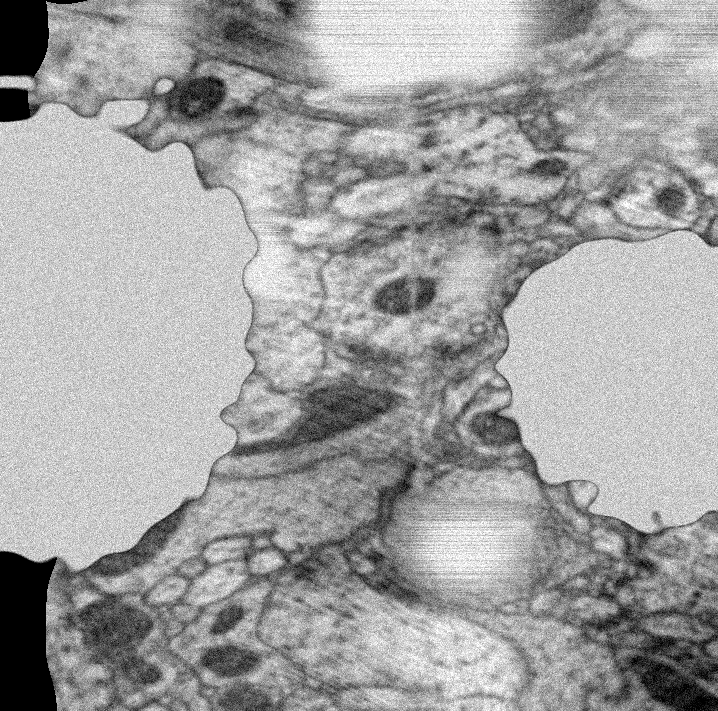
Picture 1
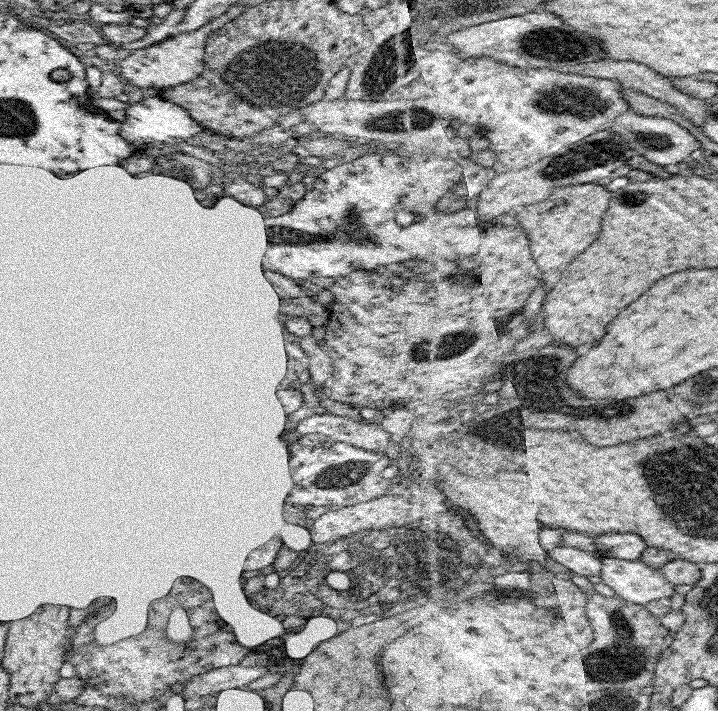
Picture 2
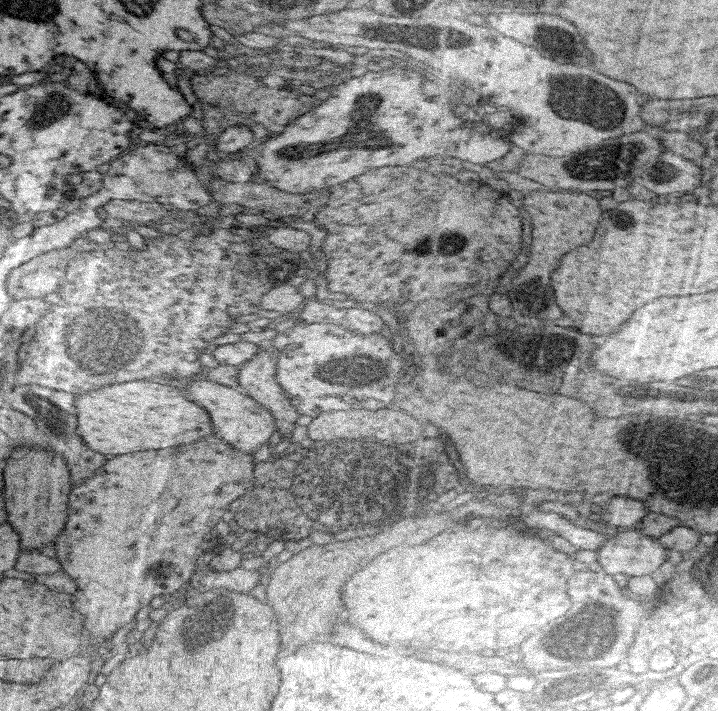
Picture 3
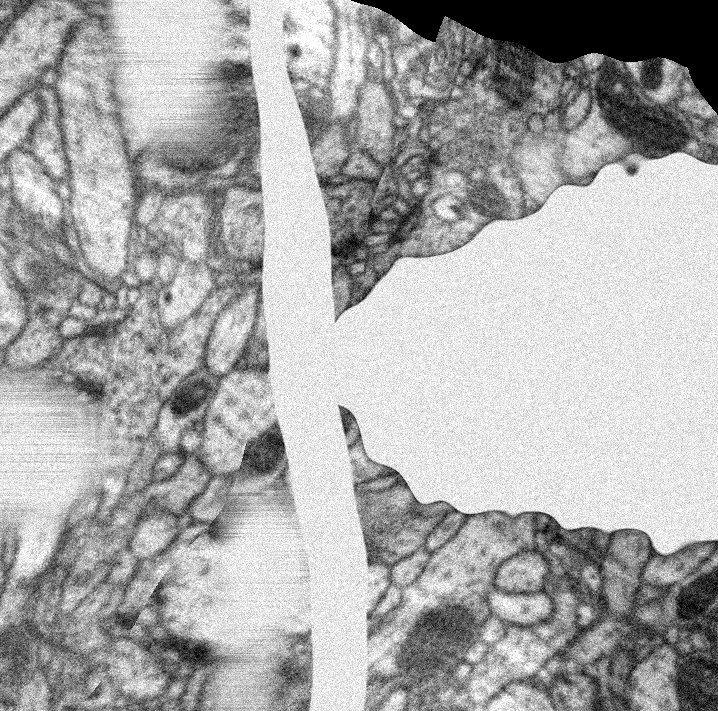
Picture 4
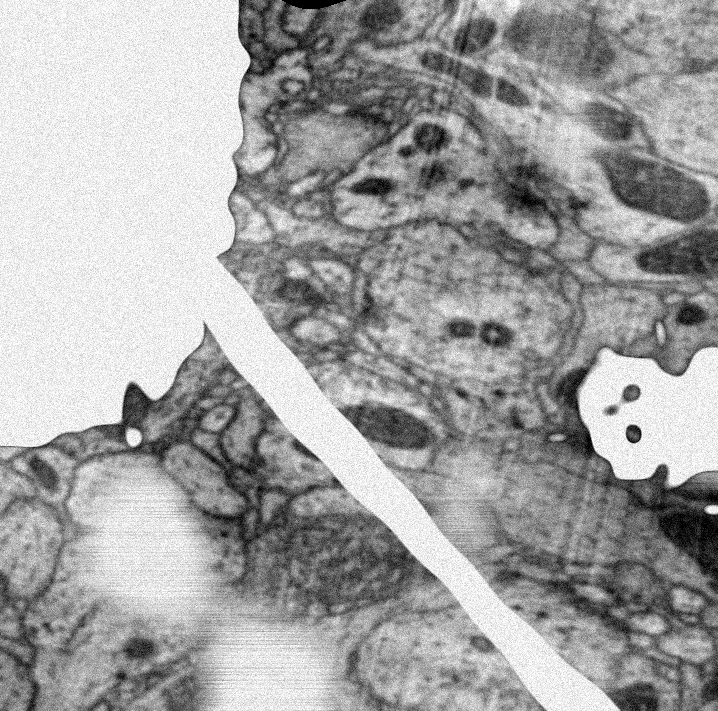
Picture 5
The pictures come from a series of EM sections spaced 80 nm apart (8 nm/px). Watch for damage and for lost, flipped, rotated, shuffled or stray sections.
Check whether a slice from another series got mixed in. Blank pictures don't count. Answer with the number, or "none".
4

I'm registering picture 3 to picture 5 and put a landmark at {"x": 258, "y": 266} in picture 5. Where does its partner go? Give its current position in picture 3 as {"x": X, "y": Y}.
{"x": 195, "y": 233}

